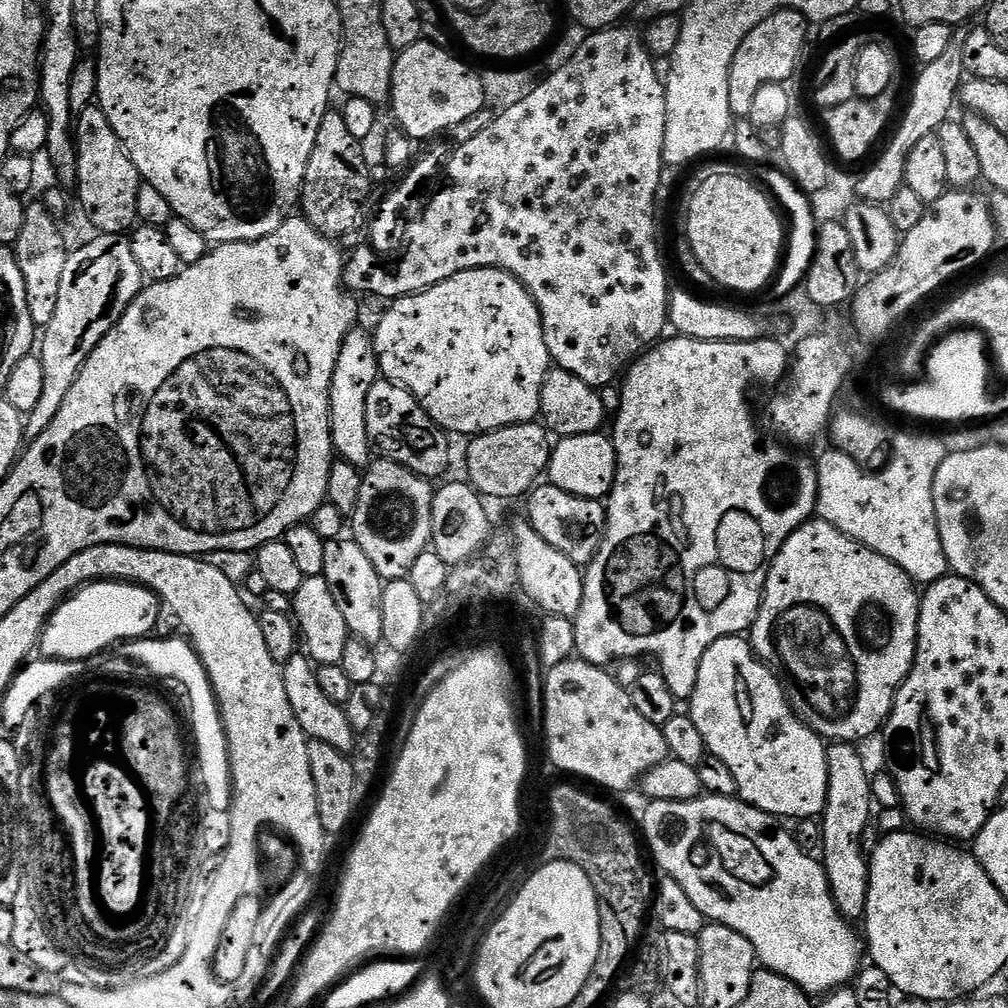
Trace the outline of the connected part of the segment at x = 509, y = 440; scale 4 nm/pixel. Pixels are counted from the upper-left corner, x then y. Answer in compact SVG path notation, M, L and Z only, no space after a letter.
M533 422L511 424L493 432L484 432L481 436L471 437L467 444L467 483L471 484L481 497L493 496L496 500L512 500L515 496L527 497L547 473L554 440L543 423Z

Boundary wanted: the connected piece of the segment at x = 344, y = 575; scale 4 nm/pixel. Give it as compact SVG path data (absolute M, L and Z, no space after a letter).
M341 538L325 541L324 577L330 582L334 600L345 615L349 633L361 643L369 646L379 645L384 638L382 634L381 596L384 593L384 581L381 579L370 558L355 540Z

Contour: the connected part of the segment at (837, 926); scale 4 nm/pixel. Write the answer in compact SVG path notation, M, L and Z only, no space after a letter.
M707 794L686 802L654 800L647 806L643 839L646 844L648 839L652 856L660 863L659 871L686 890L705 921L738 930L754 946L757 961L767 971L785 976L803 992L827 994L851 981L848 979L860 968L861 937L858 932L856 937L855 927L838 910L823 863L807 856L777 817L750 808L739 798Z

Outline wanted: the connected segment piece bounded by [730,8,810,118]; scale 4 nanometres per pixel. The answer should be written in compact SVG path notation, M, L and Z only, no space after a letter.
M784 8L780 12L770 14L746 38L742 38L742 46L738 46L738 54L734 54L734 62L730 66L730 110L733 117L747 118L750 105L762 86L784 84L796 72L796 63L804 52L804 43L808 40L809 21L801 12L793 8Z

